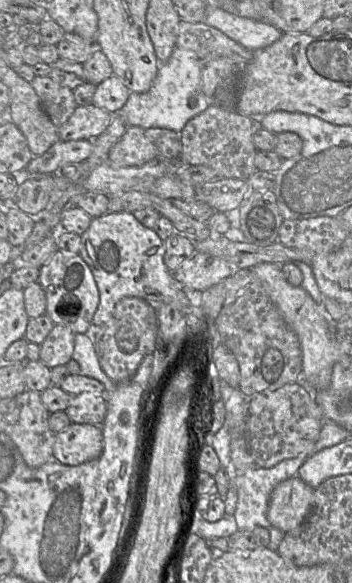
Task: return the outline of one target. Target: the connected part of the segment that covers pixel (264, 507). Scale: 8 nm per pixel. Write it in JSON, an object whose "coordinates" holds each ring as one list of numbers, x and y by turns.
{"coordinates":[[302,453,296,458,286,459,270,468,254,468,248,471,238,471,234,486,238,493,238,502,234,517,239,530,253,529,257,526,269,530,270,542,268,548,277,551,285,533,271,525,268,520,269,499,273,489,282,481,297,475,298,470,311,455]]}

